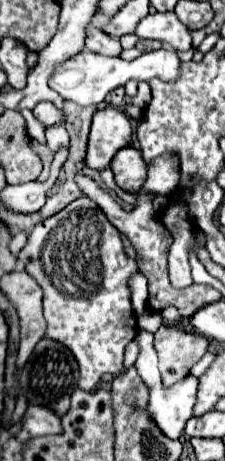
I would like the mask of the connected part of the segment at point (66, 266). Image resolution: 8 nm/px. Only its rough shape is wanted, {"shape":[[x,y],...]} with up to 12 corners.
{"shape":[[89,197],[17,257],[79,387],[121,373],[137,335],[121,233]]}

